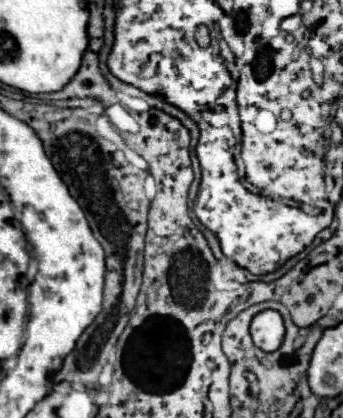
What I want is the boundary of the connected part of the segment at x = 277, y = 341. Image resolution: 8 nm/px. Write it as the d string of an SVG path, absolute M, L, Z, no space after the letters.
M266 310L254 316L250 334L254 344L264 352L276 352L284 340L286 328L282 322L282 316L276 310Z

